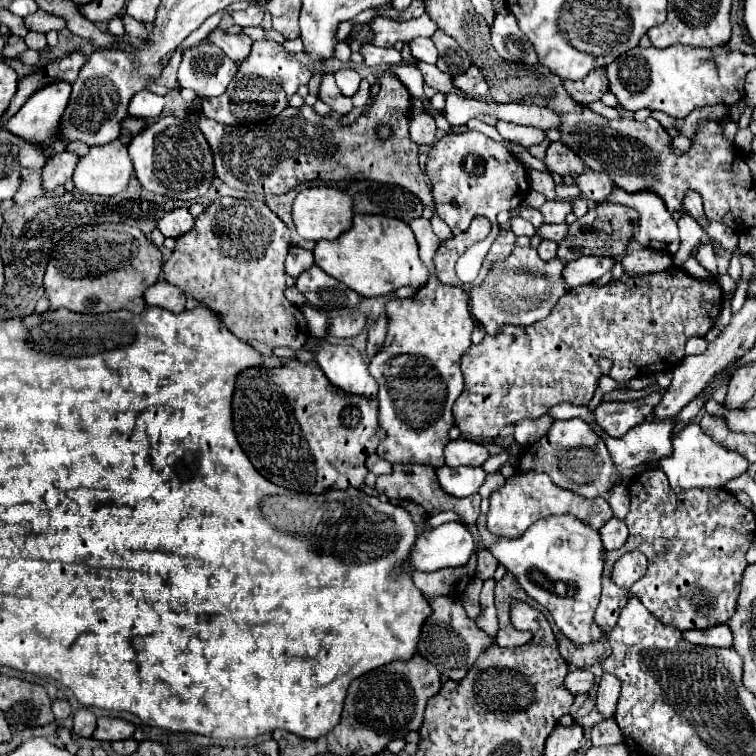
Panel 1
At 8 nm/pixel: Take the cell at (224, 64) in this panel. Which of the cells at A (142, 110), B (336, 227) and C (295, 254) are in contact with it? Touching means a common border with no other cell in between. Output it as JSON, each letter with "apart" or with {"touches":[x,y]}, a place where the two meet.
{"A":"apart","B":"apart","C":"apart"}

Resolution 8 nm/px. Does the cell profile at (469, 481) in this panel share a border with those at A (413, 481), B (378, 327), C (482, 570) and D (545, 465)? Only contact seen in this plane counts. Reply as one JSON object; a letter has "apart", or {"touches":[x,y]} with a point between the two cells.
{"A":{"touches":[448,493]},"B":"apart","C":"apart","D":"apart"}

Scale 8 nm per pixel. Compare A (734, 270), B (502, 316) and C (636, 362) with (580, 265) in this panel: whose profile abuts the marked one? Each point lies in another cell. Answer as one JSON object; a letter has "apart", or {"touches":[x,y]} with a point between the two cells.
{"A":"apart","B":{"touches":[563,276]},"C":{"touches":[581,284]}}

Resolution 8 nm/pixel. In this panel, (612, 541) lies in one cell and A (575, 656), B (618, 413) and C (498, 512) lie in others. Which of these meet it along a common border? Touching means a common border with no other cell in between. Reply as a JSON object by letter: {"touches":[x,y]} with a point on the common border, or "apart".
{"A":"apart","B":"apart","C":{"touches":[604,523]}}

